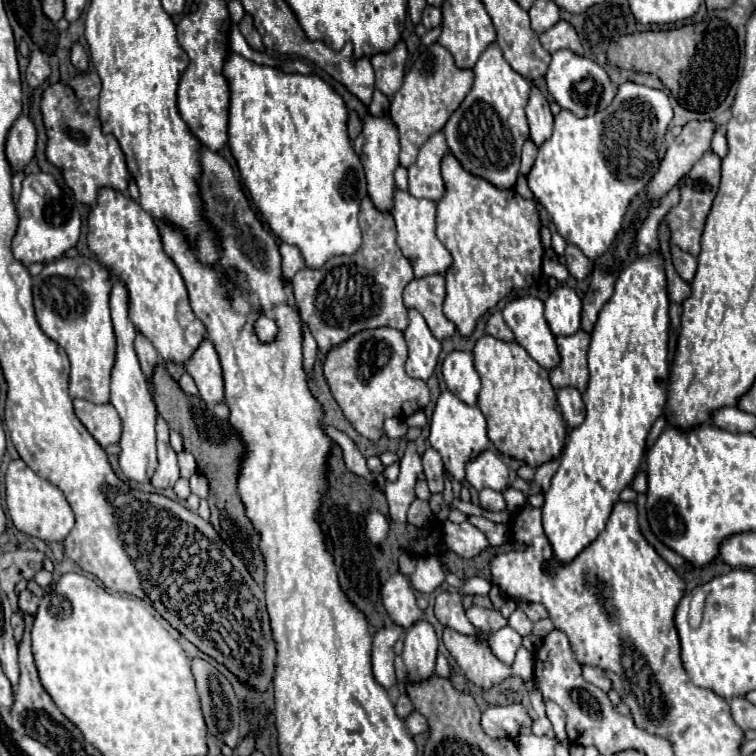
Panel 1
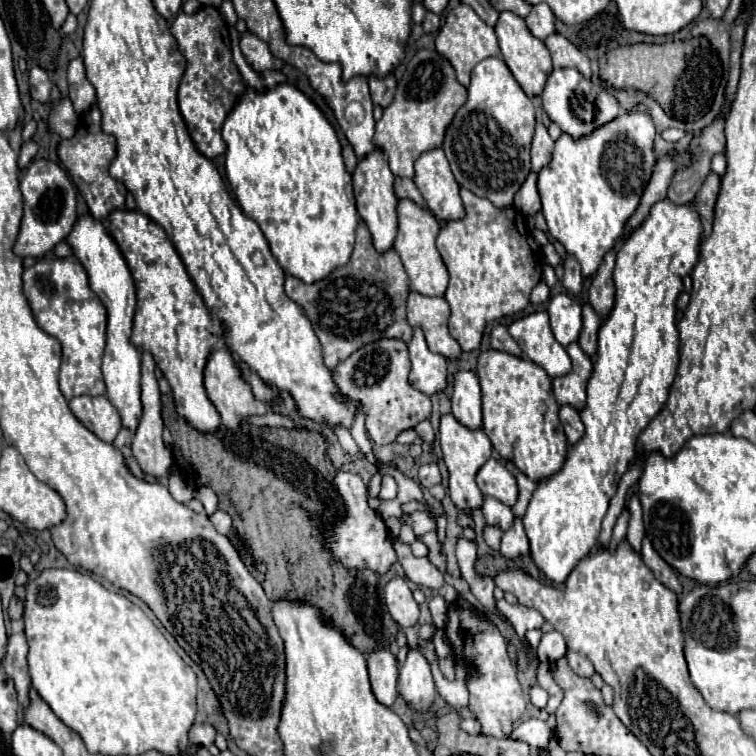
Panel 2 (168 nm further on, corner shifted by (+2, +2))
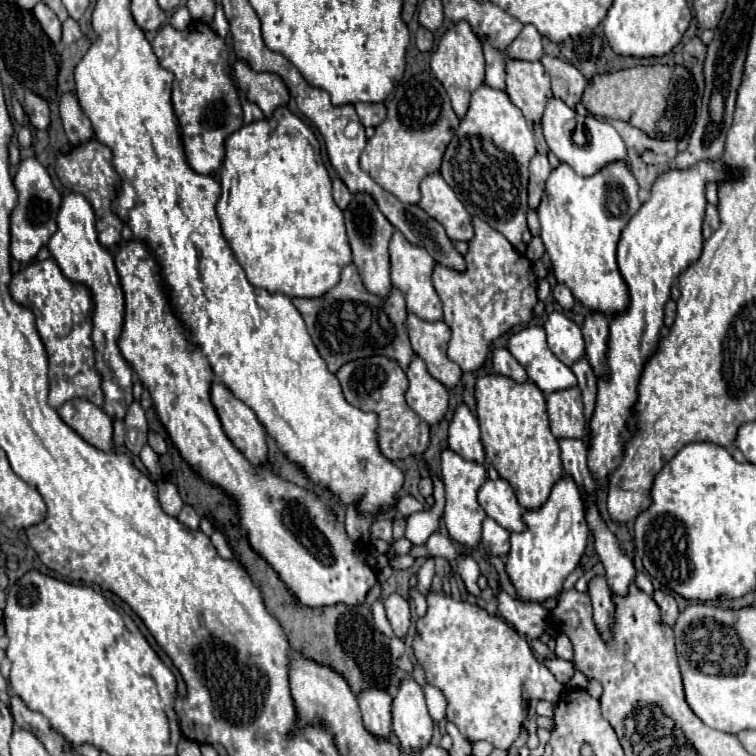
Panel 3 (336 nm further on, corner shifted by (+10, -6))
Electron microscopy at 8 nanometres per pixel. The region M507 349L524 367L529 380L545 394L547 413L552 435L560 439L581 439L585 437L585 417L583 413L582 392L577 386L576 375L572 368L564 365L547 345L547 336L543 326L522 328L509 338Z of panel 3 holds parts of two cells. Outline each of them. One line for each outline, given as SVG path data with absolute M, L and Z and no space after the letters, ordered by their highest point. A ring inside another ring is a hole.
M543 326L522 328L511 335L507 346L510 354L524 367L529 380L545 395L577 386L572 368L550 351Z
M578 386L545 395L552 435L560 439L585 437L582 392Z

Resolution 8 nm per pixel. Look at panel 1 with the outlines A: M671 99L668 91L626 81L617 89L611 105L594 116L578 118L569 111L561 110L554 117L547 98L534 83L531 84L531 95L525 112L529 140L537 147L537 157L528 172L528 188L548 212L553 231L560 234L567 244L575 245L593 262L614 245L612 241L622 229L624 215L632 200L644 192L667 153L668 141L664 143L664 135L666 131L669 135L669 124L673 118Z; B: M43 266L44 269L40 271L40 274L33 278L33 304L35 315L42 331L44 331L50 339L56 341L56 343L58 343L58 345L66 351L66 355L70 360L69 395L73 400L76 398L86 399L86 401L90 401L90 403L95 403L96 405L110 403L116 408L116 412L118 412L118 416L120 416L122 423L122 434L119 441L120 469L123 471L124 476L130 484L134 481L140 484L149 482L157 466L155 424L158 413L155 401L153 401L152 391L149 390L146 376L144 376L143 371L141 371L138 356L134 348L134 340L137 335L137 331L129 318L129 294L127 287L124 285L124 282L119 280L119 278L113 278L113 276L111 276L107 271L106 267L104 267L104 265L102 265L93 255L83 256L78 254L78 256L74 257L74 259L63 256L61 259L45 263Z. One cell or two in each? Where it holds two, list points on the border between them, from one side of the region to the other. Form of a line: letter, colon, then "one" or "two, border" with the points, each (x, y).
A: two, border (555, 117), (551, 135), (537, 148)
B: two, border (110, 275), (108, 301), (115, 336), (115, 356), (108, 374), (109, 402)

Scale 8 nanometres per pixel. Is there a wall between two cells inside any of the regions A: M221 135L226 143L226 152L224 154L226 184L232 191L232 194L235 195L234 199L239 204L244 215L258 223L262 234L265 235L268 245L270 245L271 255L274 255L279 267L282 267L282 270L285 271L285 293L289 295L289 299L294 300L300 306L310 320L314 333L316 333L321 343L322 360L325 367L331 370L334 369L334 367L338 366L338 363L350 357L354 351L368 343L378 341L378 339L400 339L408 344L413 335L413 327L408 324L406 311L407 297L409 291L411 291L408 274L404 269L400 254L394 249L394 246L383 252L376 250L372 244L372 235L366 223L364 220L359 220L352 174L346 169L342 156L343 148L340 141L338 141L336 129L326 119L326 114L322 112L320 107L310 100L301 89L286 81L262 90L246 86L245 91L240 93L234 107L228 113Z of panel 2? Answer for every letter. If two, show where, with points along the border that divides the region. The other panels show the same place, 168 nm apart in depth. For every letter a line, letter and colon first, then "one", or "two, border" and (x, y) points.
A: two, border (359, 220), (354, 248), (344, 265), (336, 266), (323, 278), (310, 283), (285, 274)

